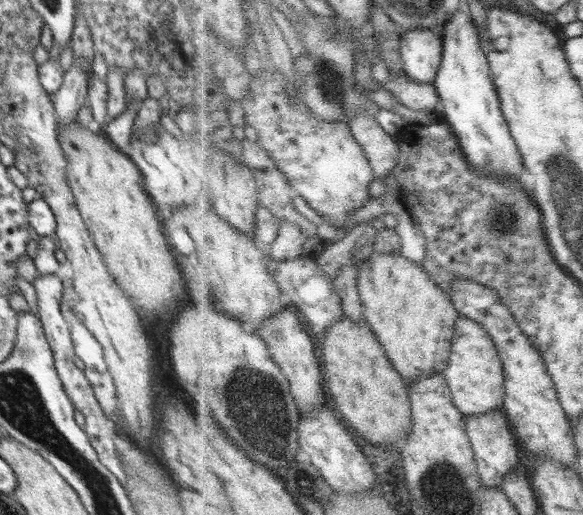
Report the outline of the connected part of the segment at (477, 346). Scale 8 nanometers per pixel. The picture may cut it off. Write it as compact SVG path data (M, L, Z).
M460 315L450 365L445 371L454 401L465 415L482 415L505 407L507 396L505 363L489 331L475 319Z

